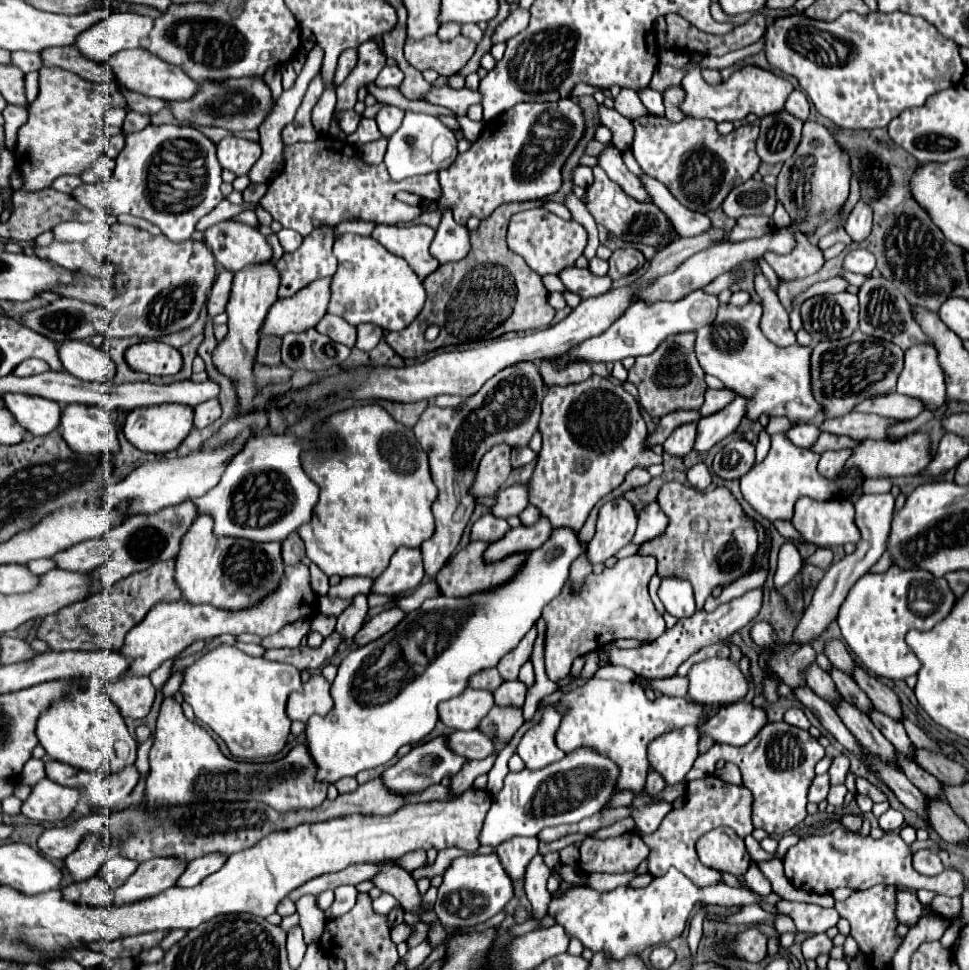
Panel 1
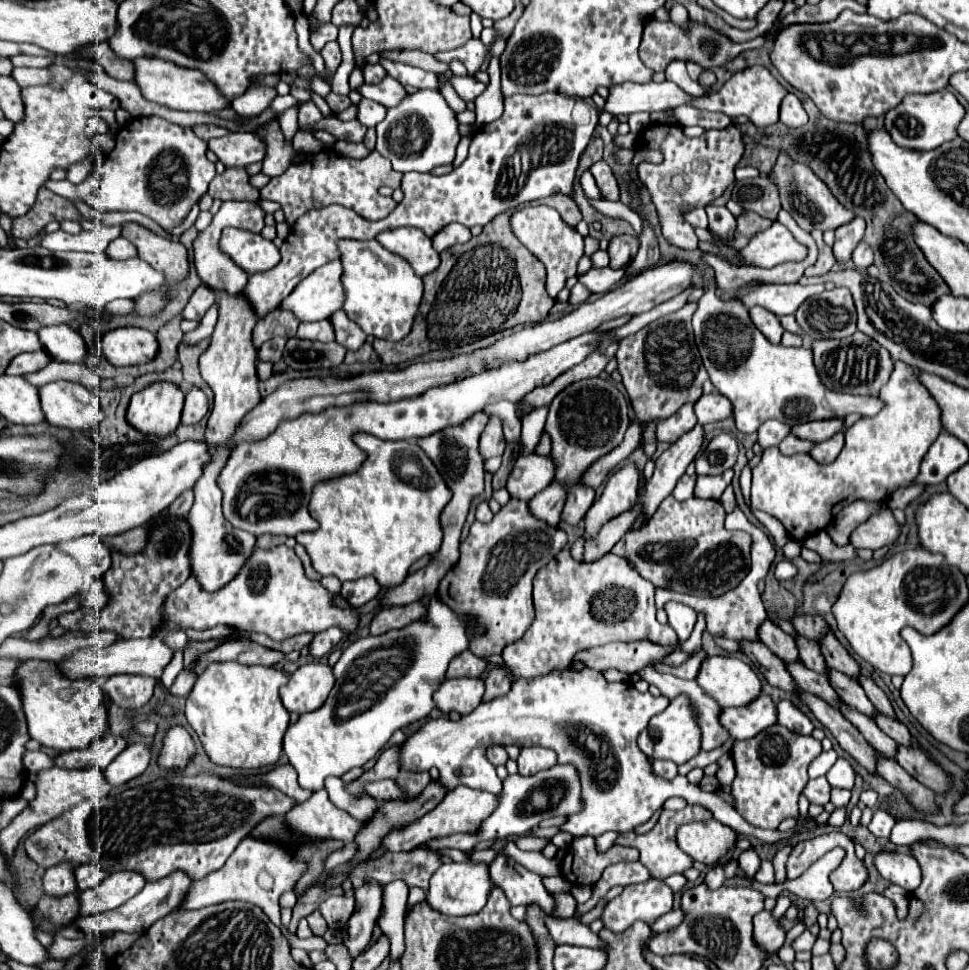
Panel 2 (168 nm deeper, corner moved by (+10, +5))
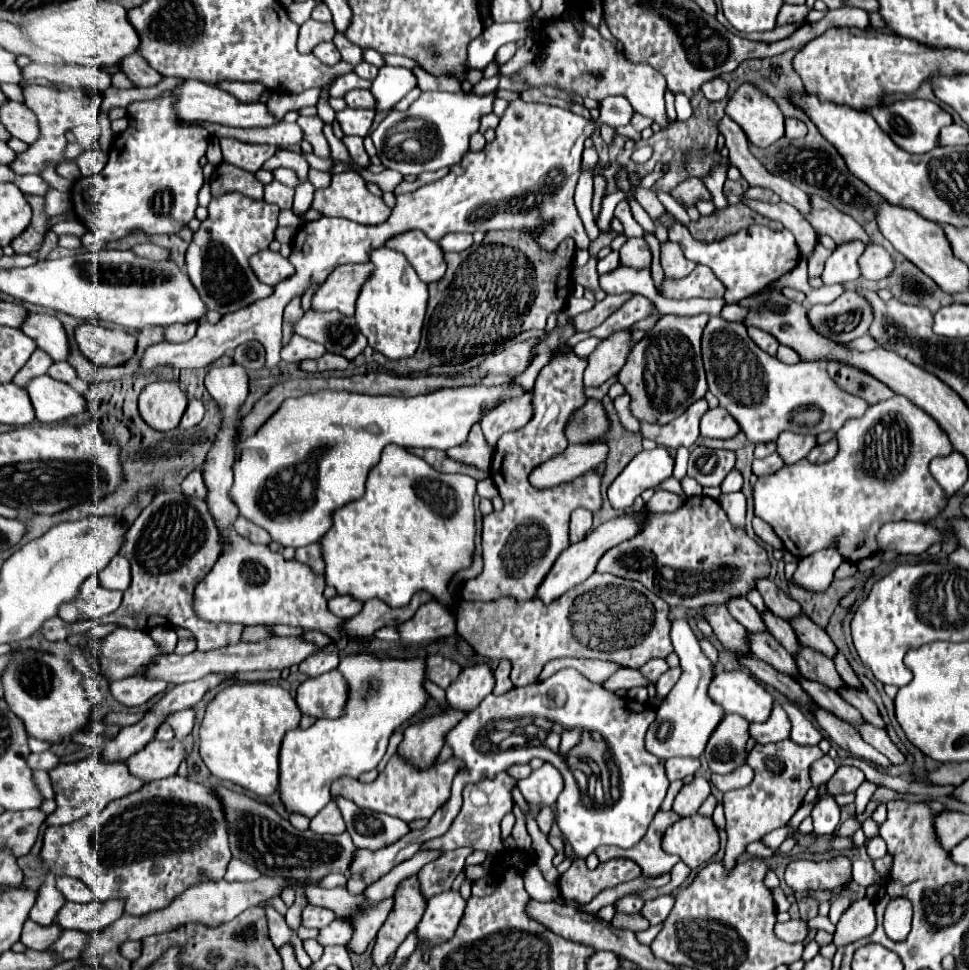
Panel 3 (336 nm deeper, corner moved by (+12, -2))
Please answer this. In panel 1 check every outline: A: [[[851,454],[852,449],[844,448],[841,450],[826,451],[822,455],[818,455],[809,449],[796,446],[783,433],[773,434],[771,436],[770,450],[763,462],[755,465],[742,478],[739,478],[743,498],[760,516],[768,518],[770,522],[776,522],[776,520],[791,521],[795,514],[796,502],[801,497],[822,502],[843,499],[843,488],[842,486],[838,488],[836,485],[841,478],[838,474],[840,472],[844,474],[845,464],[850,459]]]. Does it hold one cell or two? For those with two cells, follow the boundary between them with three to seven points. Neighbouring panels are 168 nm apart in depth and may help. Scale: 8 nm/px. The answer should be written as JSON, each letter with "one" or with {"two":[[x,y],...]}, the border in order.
{"A":{"two":[[820,455],[816,465],[817,471],[825,477],[838,480]]}}

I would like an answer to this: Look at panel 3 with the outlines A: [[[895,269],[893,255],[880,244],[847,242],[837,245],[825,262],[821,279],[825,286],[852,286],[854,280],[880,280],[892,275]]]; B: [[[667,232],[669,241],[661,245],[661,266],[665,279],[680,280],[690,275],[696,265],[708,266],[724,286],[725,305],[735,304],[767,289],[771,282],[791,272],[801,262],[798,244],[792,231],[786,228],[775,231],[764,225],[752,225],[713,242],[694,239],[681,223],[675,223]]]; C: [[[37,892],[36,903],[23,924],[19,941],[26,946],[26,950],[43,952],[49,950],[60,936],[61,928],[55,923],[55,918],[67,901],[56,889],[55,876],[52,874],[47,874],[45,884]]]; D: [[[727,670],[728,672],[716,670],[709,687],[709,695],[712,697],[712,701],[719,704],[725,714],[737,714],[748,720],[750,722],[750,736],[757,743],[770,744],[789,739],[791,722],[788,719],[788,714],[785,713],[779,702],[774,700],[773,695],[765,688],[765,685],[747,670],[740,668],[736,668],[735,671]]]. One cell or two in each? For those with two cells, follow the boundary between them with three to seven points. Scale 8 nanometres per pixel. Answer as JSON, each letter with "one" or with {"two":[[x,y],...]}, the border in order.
{"A":{"two":[[866,245],[858,259],[862,279]]},"B":{"two":[[669,241],[676,242],[683,255],[688,260],[694,261],[697,264]]},"C":{"two":[[28,919],[40,925],[54,923]]},"D":{"two":[[775,701],[765,721],[750,723]]}}

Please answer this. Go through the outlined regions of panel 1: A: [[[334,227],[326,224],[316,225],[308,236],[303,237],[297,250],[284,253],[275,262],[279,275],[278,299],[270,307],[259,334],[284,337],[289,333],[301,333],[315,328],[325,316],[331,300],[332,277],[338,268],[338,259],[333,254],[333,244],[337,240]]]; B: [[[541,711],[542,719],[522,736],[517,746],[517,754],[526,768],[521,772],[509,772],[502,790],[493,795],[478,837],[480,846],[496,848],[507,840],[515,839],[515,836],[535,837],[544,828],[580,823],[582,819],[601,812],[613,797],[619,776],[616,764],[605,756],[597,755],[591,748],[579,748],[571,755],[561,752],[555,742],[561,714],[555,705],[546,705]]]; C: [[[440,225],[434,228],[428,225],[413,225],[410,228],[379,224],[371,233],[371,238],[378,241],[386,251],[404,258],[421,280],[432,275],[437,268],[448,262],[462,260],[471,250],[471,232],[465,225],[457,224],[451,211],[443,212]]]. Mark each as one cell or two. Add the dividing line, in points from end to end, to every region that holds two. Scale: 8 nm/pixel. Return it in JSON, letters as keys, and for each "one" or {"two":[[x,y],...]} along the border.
{"A":{"two":[[331,277],[324,276],[314,279],[293,296],[278,299]]},"B":{"two":[[565,754],[562,759],[539,769],[526,768]]},"C":{"two":[[435,230],[428,250],[440,265]]}}

